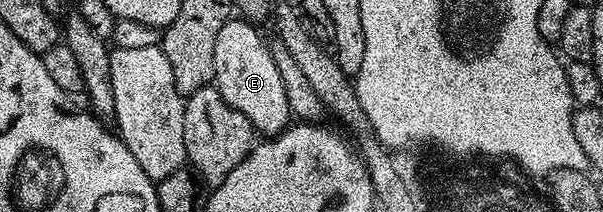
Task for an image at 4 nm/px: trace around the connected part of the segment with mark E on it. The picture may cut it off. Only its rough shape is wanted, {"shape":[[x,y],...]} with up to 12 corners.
{"shape":[[231,17],[213,53],[213,86],[260,136],[293,113],[268,40]]}

